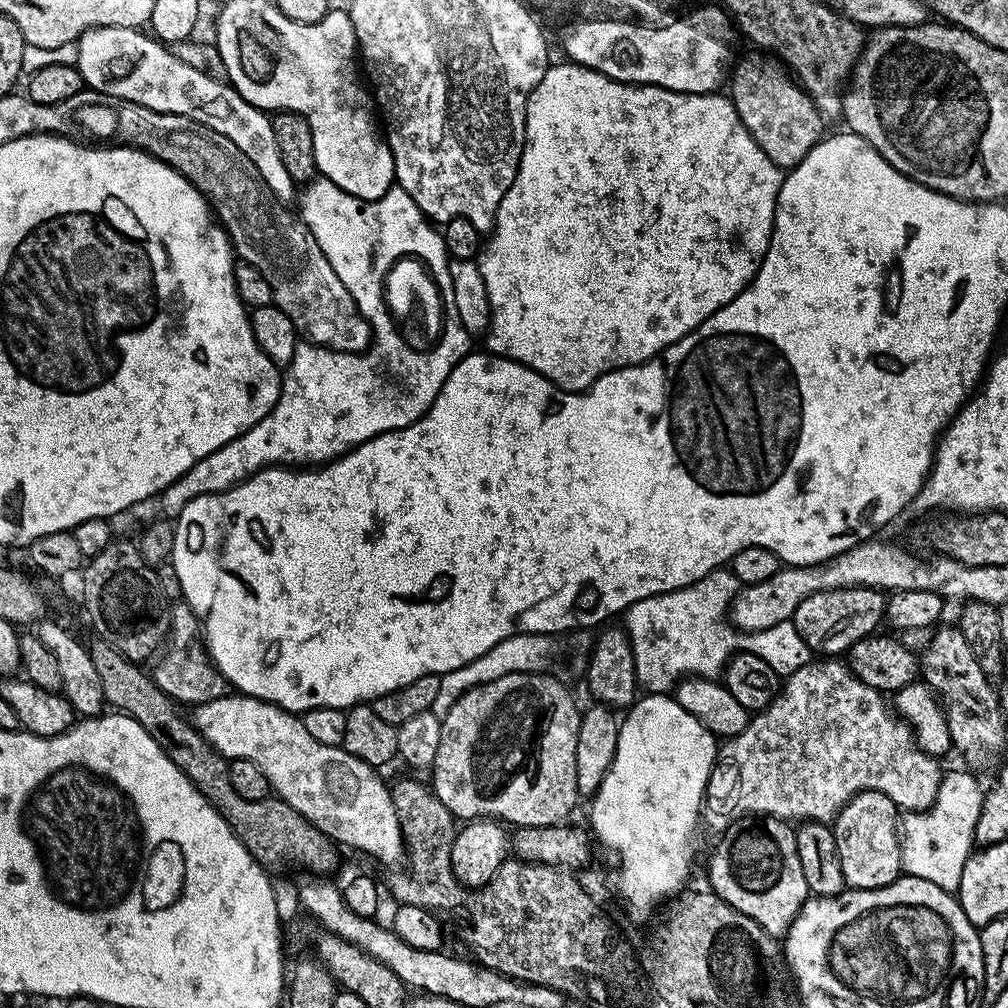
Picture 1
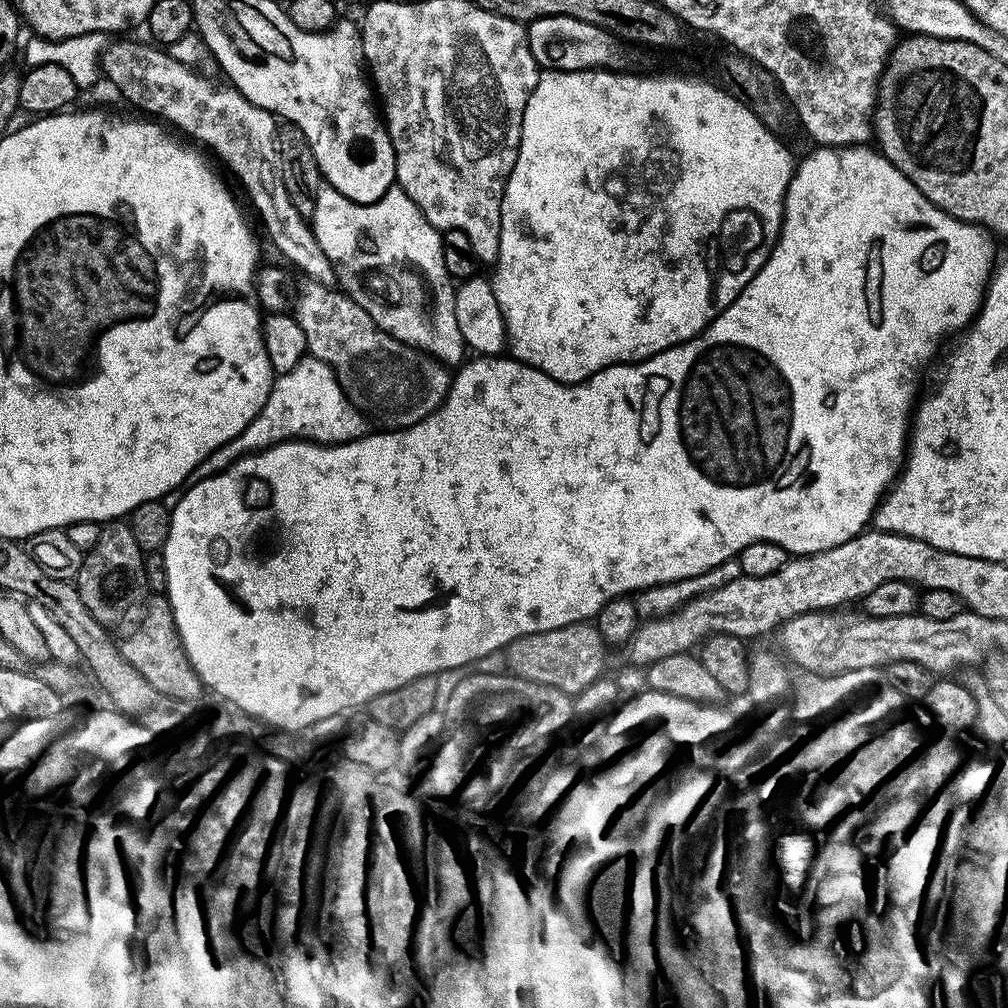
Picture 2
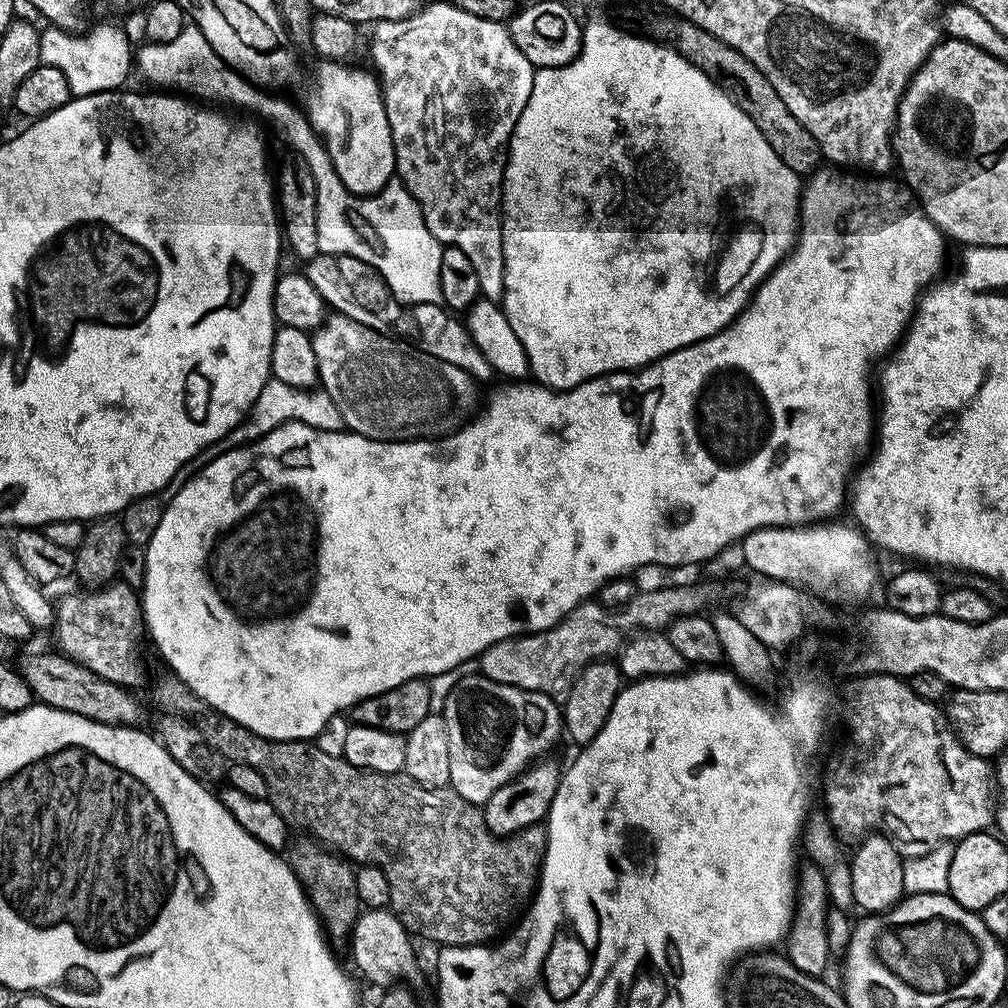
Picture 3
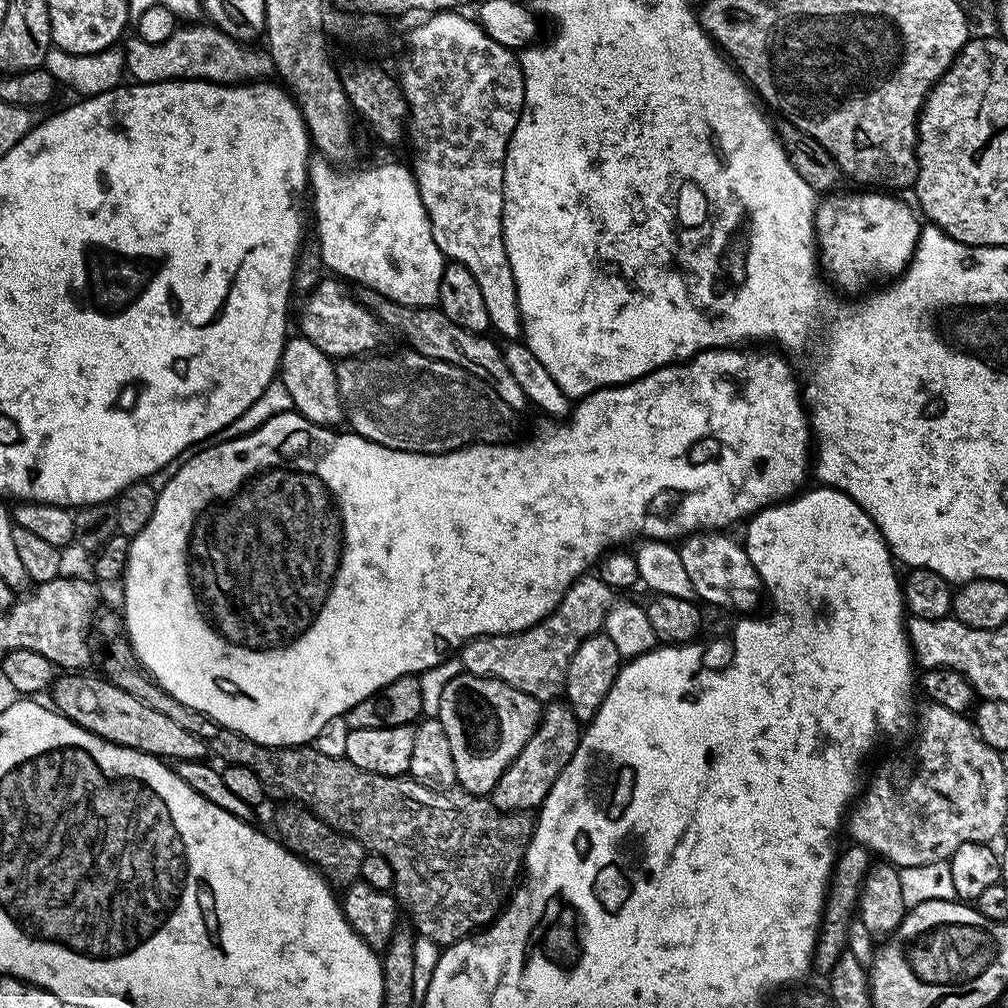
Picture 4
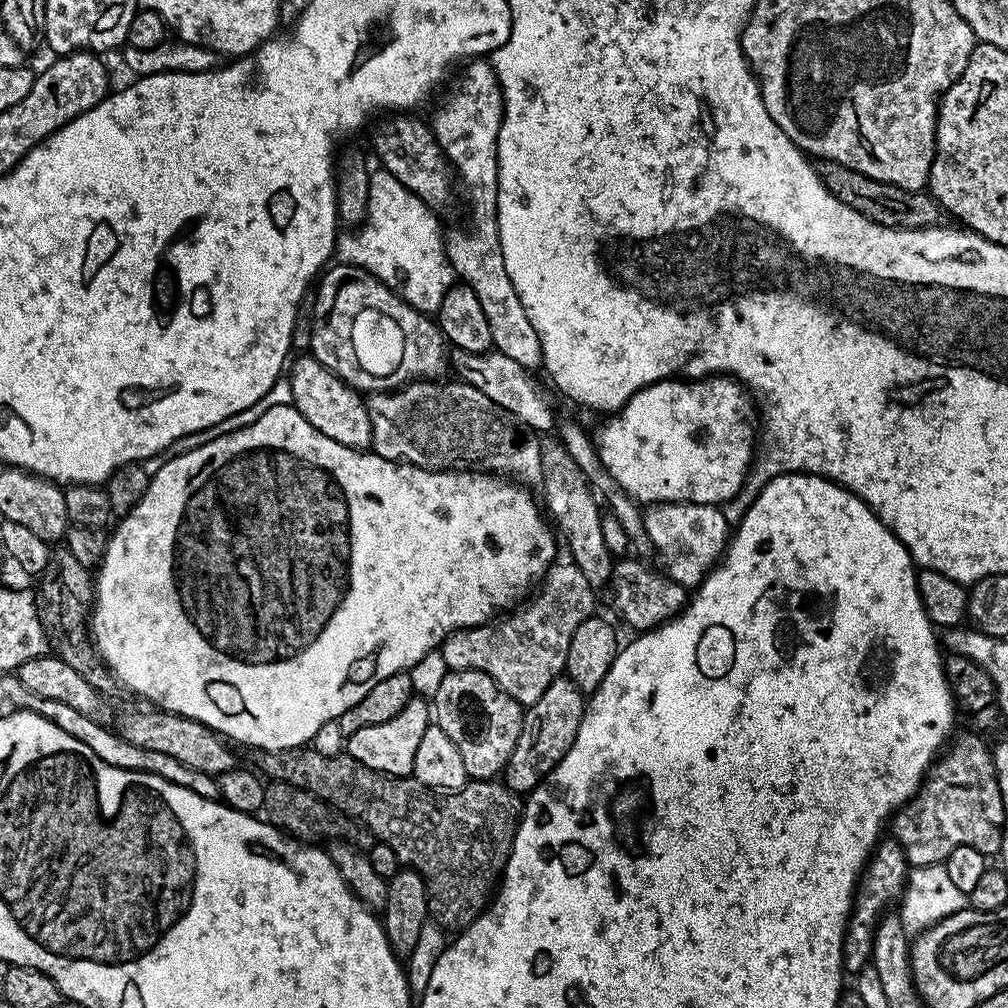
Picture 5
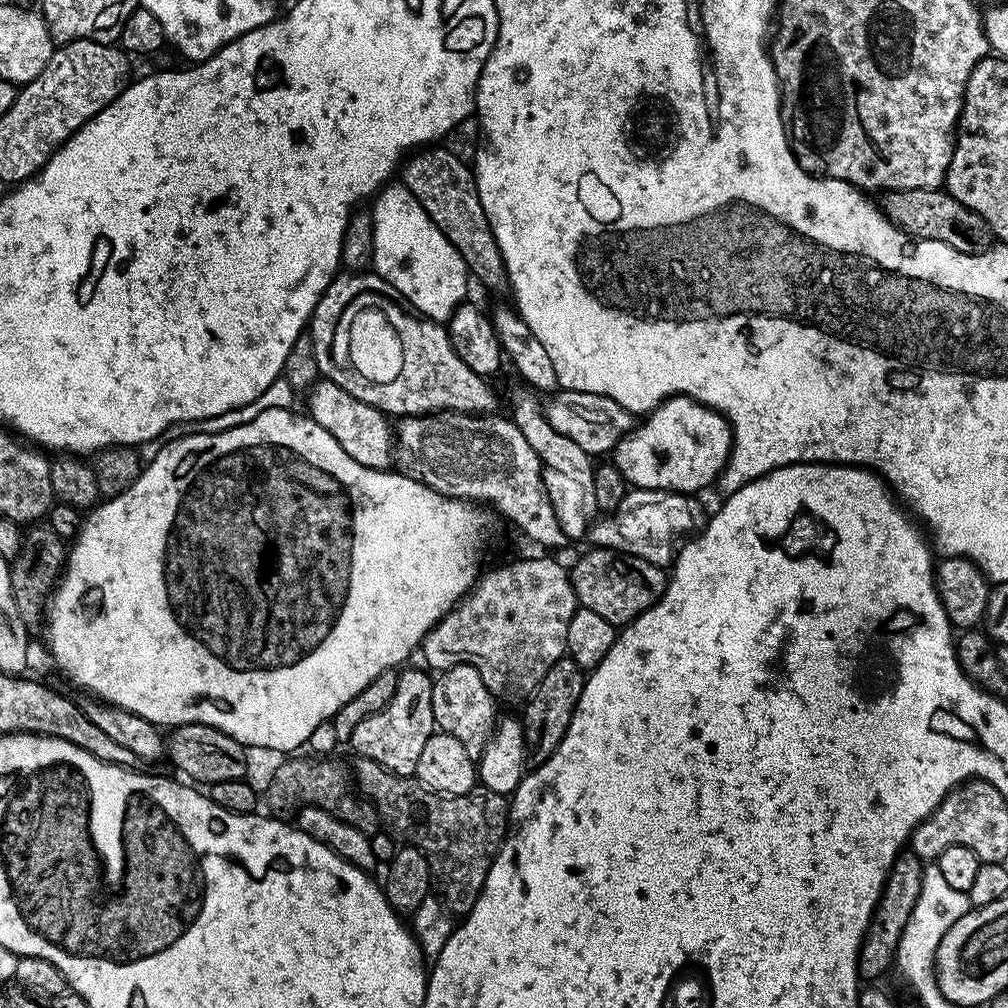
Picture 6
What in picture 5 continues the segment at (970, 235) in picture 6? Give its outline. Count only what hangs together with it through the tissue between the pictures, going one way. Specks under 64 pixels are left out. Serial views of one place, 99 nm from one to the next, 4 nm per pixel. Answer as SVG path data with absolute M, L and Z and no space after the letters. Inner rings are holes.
M820 160L815 170L826 190L830 190L838 202L846 202L846 206L858 210L858 214L881 224L883 228L935 228L941 223L941 206L927 190L902 190L893 184L866 178L866 174L858 174L858 170L850 170L850 166L842 166L833 160Z

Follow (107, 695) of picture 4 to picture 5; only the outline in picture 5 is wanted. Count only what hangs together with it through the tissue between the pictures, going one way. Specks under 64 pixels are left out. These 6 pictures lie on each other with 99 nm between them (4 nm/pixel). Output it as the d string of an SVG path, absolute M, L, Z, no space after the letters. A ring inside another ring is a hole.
M148 710L152 712L128 712L120 720L119 735L126 742L134 742L134 746L142 746L142 750L155 750L161 754L182 762L182 766L190 766L190 770L202 770L202 774L218 777L226 770L237 767L238 760L231 752L229 741L206 727L202 722L180 716L176 712Z

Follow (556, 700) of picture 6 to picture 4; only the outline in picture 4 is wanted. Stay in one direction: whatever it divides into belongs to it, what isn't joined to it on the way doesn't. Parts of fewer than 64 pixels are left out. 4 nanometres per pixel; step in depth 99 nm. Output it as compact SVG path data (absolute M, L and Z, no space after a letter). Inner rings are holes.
M548 702L543 705L540 721L530 734L530 742L522 746L518 758L506 766L502 778L492 787L490 799L492 805L503 812L527 812L539 809L546 794L550 794L550 786L558 782L558 774L574 758L580 745L582 721L576 717L574 710L566 702Z

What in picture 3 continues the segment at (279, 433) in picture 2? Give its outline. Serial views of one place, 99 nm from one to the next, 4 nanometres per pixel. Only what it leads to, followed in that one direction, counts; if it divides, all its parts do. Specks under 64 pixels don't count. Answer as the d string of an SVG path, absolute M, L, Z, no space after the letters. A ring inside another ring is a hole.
M269 379L268 384L258 394L251 412L244 418L244 423L239 424L230 434L226 434L217 444L206 446L192 459L191 467L203 470L214 458L218 458L223 452L229 452L232 448L239 448L241 444L250 444L254 440L261 440L266 434L270 434L278 426L283 424L305 424L318 430L327 432L339 432L344 428L344 419L334 406L334 402L323 390L309 390L307 388L295 388L286 386L286 382L278 382Z

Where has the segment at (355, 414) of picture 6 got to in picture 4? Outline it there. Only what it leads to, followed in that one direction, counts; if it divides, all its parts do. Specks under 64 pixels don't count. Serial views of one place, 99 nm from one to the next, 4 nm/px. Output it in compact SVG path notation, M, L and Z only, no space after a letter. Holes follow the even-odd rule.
M292 334L284 341L284 349L280 355L278 379L286 386L286 394L290 394L292 407L310 422L325 426L336 426L339 420L345 419L344 405L340 402L336 364L333 357L328 356L314 342L310 342L303 334Z

